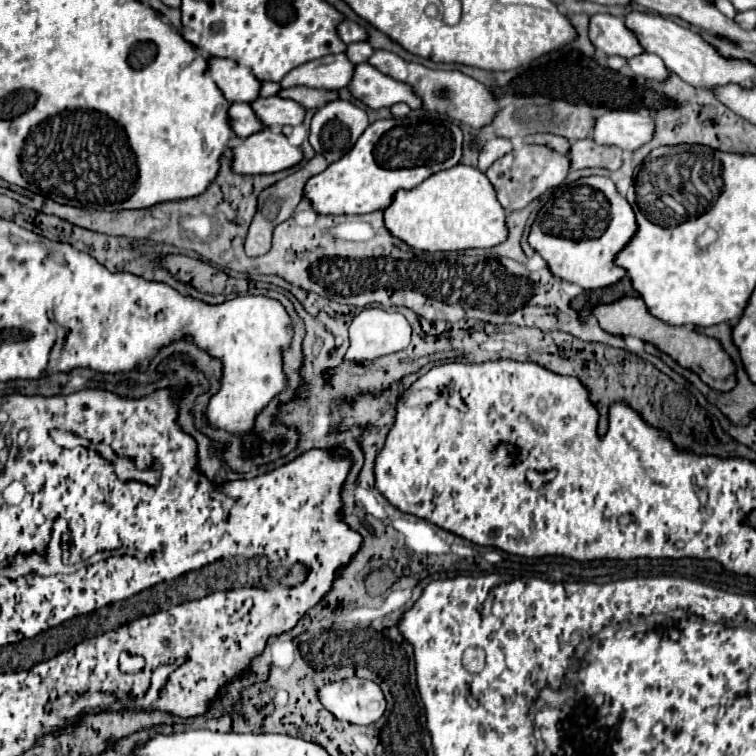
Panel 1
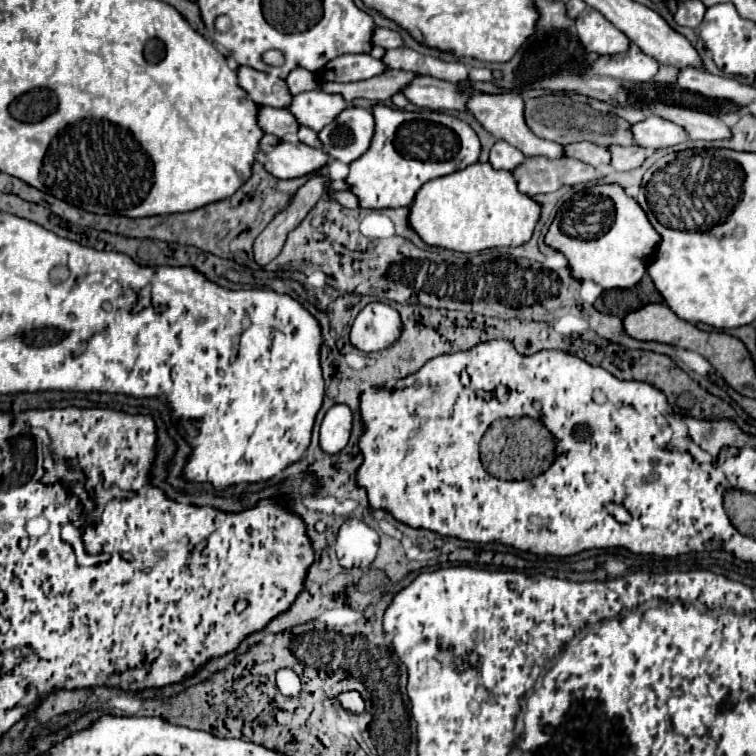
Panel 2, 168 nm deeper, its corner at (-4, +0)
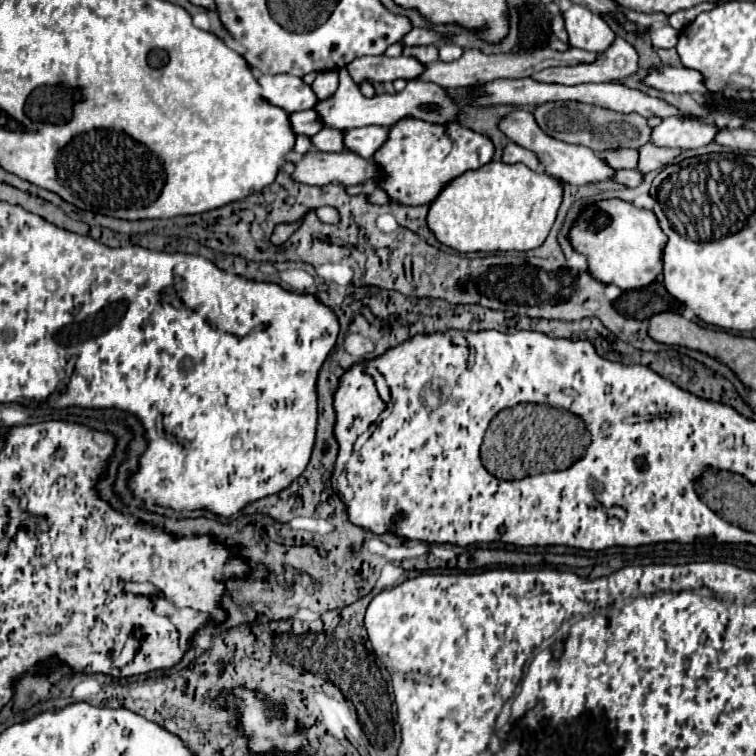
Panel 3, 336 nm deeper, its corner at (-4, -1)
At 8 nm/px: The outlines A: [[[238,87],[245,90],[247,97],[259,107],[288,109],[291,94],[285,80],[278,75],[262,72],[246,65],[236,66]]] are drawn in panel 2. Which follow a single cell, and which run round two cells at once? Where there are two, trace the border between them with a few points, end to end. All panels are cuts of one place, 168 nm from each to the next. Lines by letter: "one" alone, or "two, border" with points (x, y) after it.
A: one

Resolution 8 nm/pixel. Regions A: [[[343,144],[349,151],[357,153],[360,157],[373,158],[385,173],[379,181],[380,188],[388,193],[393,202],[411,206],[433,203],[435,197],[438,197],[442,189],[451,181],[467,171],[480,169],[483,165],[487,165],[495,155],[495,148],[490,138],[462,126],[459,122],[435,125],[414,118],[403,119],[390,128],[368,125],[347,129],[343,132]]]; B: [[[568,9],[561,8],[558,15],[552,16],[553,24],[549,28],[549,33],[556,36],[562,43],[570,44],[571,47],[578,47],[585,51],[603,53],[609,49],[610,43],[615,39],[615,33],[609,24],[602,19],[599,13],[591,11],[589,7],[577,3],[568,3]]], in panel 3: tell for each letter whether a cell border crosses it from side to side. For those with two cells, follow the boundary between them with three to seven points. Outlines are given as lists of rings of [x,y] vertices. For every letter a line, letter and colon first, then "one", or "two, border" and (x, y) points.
A: two, border (388, 128), (386, 140), (373, 154), (373, 157)
B: two, border (558, 14), (561, 16), (569, 42)

